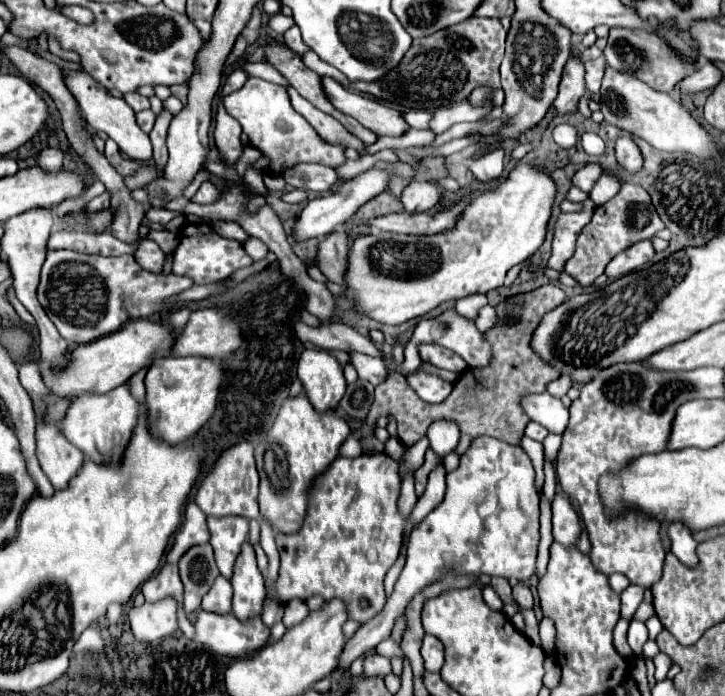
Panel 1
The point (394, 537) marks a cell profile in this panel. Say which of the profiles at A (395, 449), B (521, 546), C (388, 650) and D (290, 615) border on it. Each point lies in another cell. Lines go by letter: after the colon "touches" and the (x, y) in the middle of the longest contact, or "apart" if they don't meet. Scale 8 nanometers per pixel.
A: touches (391, 457)
B: touches (378, 613)
C: apart
D: touches (294, 599)

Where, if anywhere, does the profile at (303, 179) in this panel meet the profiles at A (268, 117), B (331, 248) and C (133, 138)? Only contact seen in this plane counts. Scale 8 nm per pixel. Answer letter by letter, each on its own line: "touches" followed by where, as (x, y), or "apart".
A: touches (309, 163)
B: apart
C: apart

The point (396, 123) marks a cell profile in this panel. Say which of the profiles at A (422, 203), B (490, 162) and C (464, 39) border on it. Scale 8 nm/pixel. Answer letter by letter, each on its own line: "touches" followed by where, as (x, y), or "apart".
A: apart
B: apart
C: touches (341, 84)

